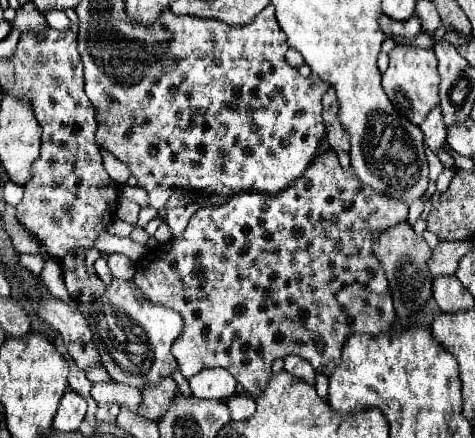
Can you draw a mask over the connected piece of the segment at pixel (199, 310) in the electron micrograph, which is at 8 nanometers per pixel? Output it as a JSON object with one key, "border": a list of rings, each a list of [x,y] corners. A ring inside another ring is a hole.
{"border":[[[334,151],[328,153],[320,153],[316,155],[316,159],[308,165],[306,175],[298,177],[290,189],[282,191],[280,195],[274,197],[266,197],[262,193],[238,193],[234,195],[226,205],[218,205],[218,207],[200,207],[188,227],[178,235],[172,237],[168,243],[156,247],[152,253],[146,253],[142,259],[136,261],[136,275],[134,275],[134,283],[140,287],[142,295],[154,303],[154,305],[166,305],[170,309],[174,309],[176,313],[182,315],[184,319],[184,333],[182,337],[172,345],[172,353],[178,361],[178,367],[182,371],[182,375],[188,379],[190,375],[196,375],[202,369],[214,369],[214,367],[222,367],[228,369],[236,381],[246,389],[246,393],[250,397],[258,397],[272,375],[272,363],[278,357],[286,357],[286,355],[302,355],[304,359],[308,359],[312,363],[312,367],[316,369],[316,373],[324,373],[330,375],[334,371],[334,367],[340,361],[340,353],[342,353],[342,345],[344,341],[352,335],[352,333],[362,333],[362,335],[384,335],[390,331],[392,323],[394,323],[394,307],[392,307],[392,297],[390,297],[390,287],[386,281],[386,275],[382,273],[382,267],[378,263],[378,259],[374,257],[372,251],[372,243],[374,237],[378,237],[378,233],[406,221],[408,217],[408,207],[402,201],[394,201],[390,197],[378,195],[374,193],[368,185],[362,185],[358,181],[358,177],[354,175],[354,169],[342,169],[338,163],[338,157]],[[260,237],[268,237],[266,245],[260,245],[260,249],[256,253],[250,253],[252,245],[260,239]]]}

